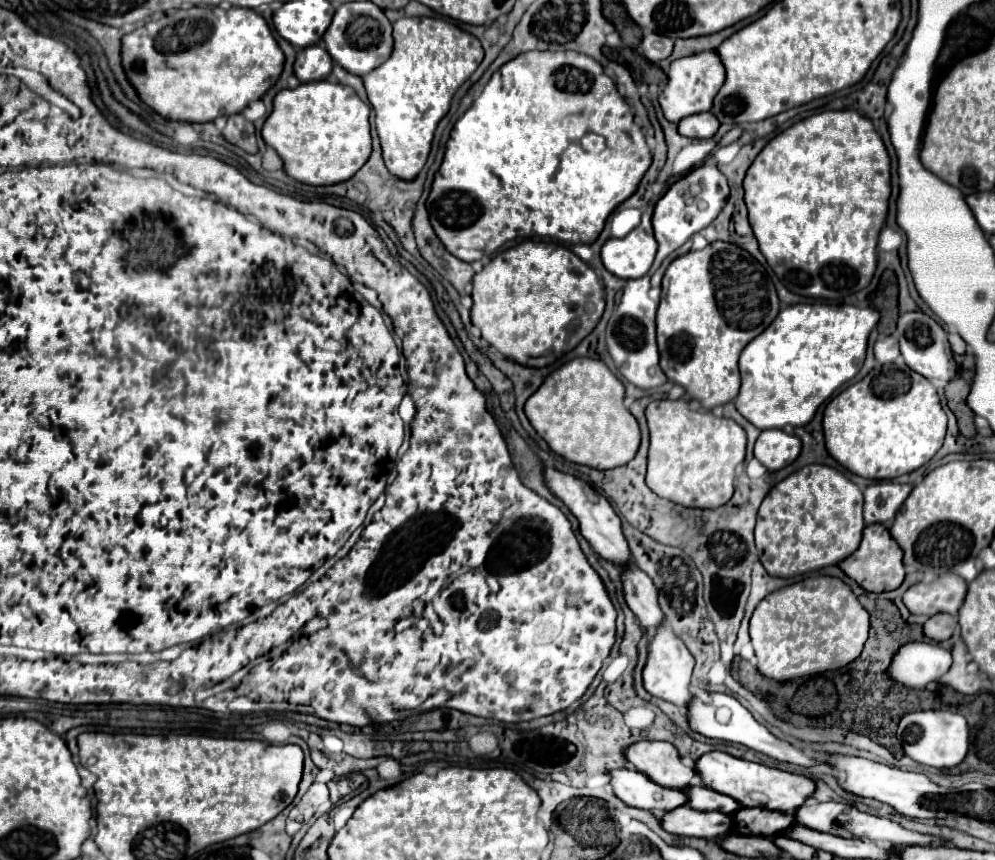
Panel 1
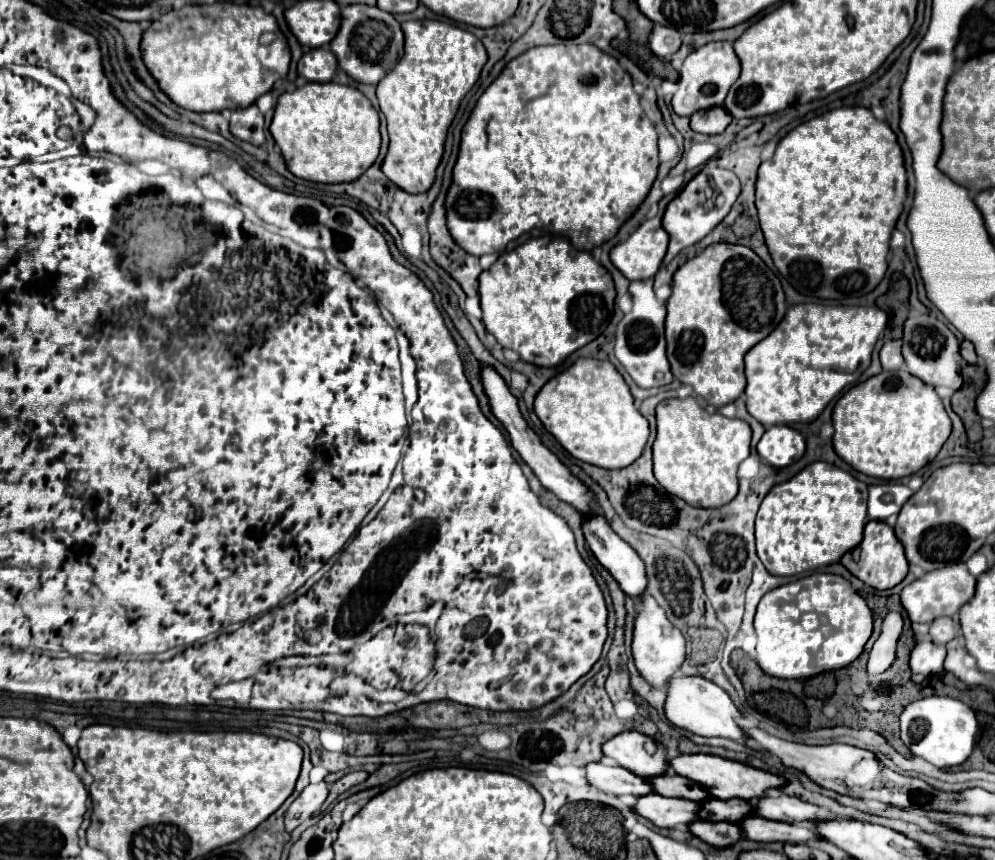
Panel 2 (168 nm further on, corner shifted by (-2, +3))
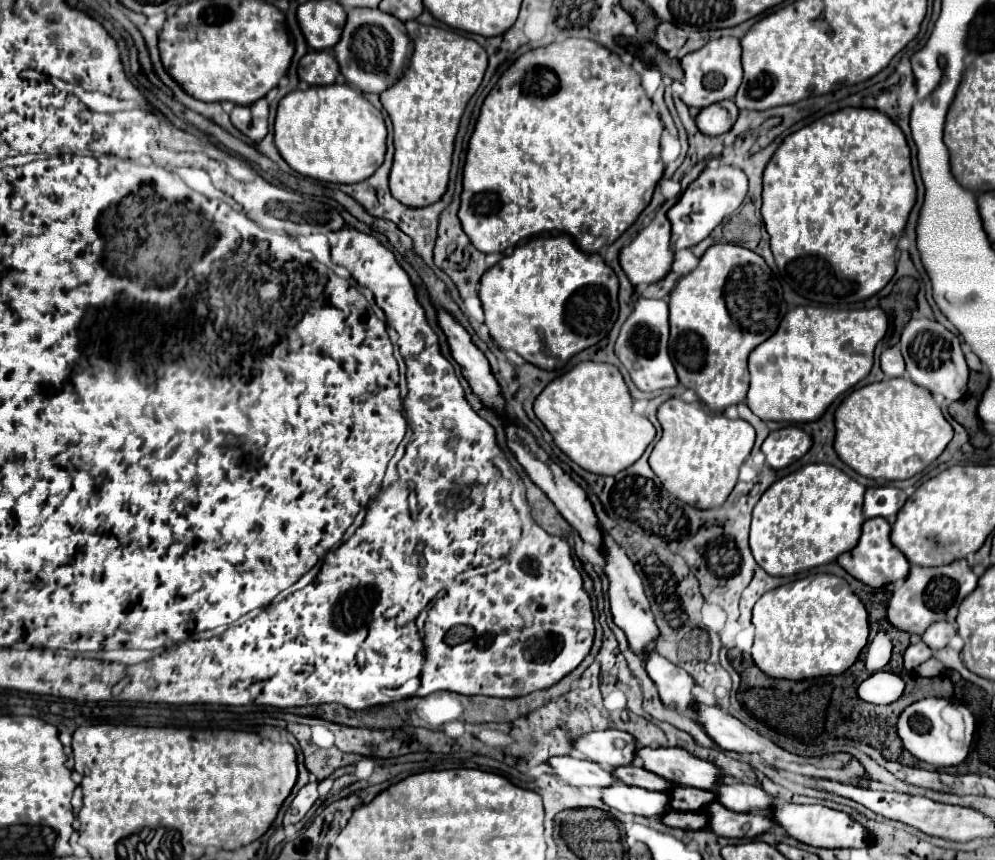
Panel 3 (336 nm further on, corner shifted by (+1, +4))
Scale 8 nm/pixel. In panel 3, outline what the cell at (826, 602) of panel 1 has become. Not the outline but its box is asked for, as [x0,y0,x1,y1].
[753,575,869,679]

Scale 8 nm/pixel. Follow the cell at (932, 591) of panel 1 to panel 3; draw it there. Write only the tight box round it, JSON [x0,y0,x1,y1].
[887,559,977,633]

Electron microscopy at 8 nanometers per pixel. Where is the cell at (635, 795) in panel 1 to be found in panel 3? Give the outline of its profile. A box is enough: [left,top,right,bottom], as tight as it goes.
[549,757,617,787]

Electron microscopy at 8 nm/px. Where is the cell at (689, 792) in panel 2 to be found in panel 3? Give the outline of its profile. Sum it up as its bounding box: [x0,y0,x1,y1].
[613,765,675,791]

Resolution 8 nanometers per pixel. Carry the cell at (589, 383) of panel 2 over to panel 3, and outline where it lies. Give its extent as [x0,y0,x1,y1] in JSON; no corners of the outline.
[533,361,655,475]

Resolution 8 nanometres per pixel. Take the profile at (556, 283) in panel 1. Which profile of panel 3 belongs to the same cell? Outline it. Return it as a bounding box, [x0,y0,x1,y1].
[479,235,619,369]

